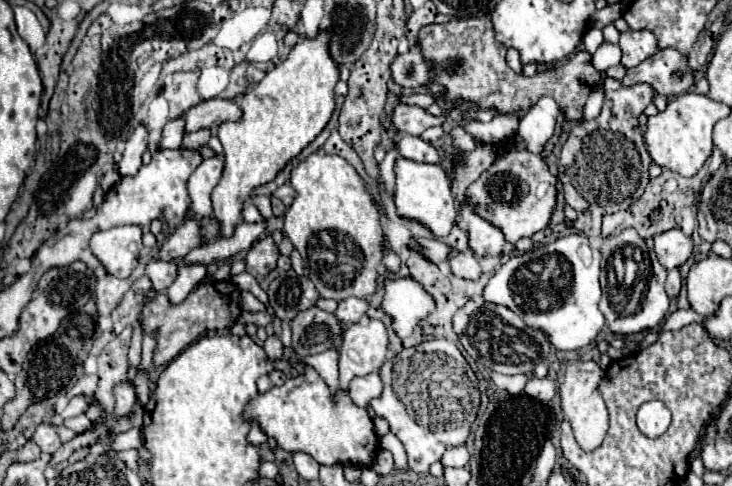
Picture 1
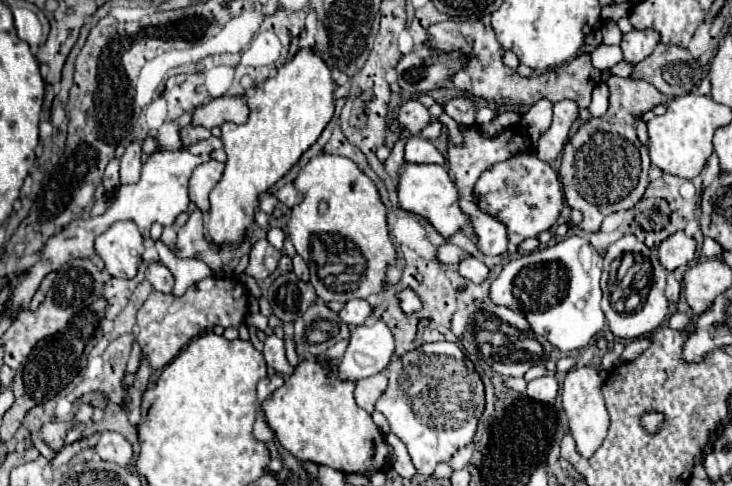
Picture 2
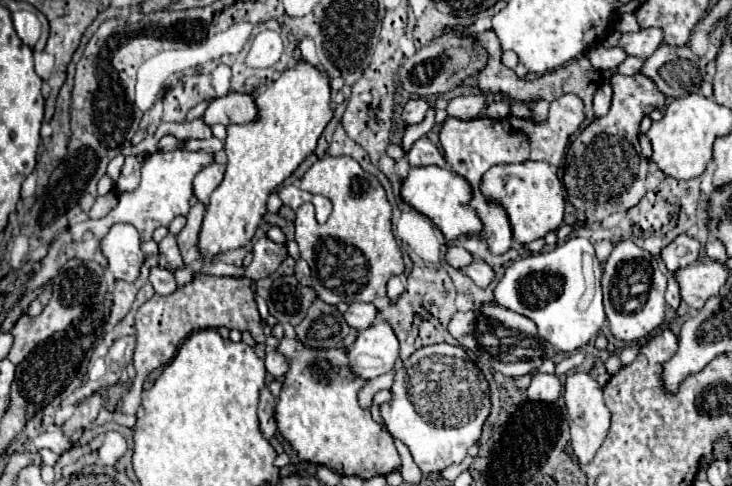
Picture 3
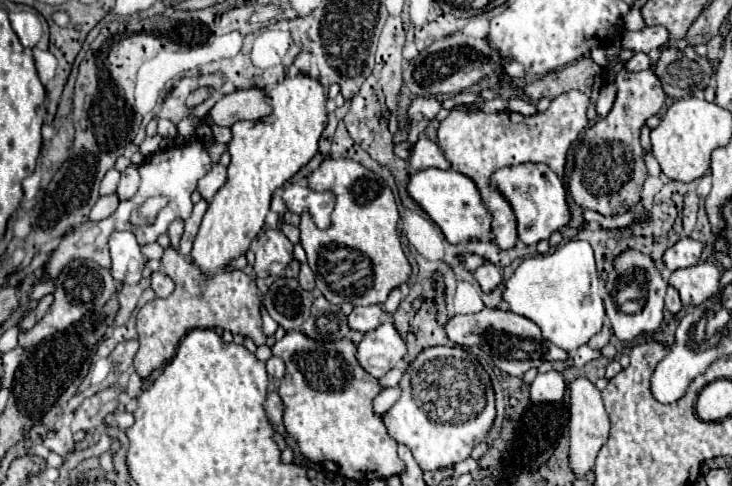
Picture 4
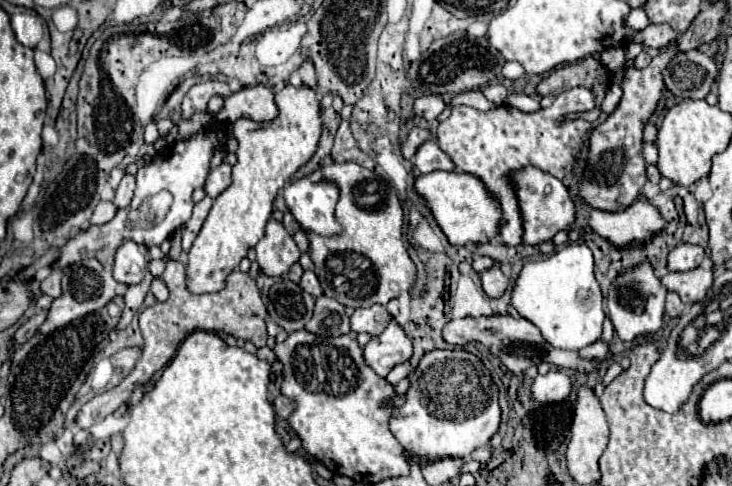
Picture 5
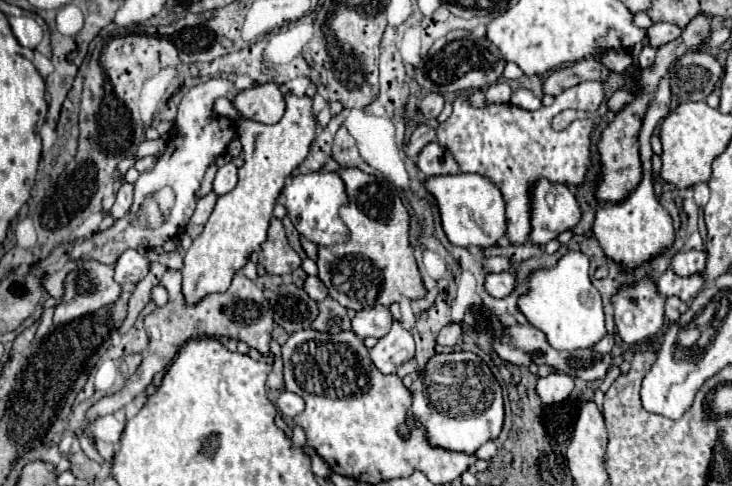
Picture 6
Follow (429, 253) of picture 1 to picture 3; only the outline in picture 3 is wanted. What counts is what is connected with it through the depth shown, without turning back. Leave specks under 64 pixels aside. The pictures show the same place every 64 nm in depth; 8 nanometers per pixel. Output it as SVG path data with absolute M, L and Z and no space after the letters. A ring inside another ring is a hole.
M448 246L446 252L444 252L444 260L454 266L454 268L464 268L466 264L470 264L472 260L472 254L464 248L458 248L458 246Z

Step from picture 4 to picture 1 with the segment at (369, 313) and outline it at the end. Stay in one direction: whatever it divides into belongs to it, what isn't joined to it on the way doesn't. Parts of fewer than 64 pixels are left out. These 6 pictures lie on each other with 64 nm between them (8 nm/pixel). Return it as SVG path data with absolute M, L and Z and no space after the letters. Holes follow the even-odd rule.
M346 298L342 302L338 302L338 308L334 312L334 316L344 322L346 326L358 322L368 310L368 302L366 300L360 300L360 298Z

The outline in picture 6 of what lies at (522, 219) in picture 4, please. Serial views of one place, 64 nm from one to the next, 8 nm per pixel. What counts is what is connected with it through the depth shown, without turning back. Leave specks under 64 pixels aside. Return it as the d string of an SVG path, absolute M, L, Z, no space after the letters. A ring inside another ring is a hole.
M538 178L532 188L530 202L530 242L542 246L560 232L570 230L580 220L580 206L564 184Z

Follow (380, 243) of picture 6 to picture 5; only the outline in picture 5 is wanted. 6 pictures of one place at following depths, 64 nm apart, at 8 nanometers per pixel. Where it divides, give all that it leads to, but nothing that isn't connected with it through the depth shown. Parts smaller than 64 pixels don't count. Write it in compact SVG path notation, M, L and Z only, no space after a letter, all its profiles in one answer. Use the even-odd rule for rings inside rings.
M332 162L320 168L320 180L332 182L340 190L340 200L336 204L336 220L342 226L342 232L336 236L320 236L316 232L306 232L310 240L310 258L314 262L314 272L320 280L320 286L328 298L352 308L368 308L372 304L388 304L392 298L400 294L400 290L410 290L416 280L416 266L408 256L402 236L402 206L398 202L394 186L386 180L376 176L374 172L362 168L354 162Z

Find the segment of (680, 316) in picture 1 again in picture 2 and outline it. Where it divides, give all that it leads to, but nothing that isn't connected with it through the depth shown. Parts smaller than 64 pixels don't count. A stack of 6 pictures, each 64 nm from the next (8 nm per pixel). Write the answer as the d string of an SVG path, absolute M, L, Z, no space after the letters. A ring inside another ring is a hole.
M674 312L674 314L670 316L670 320L668 320L668 326L670 326L672 330L686 330L686 328L690 326L690 322L692 322L692 318L690 318L688 314L684 314L684 312Z

